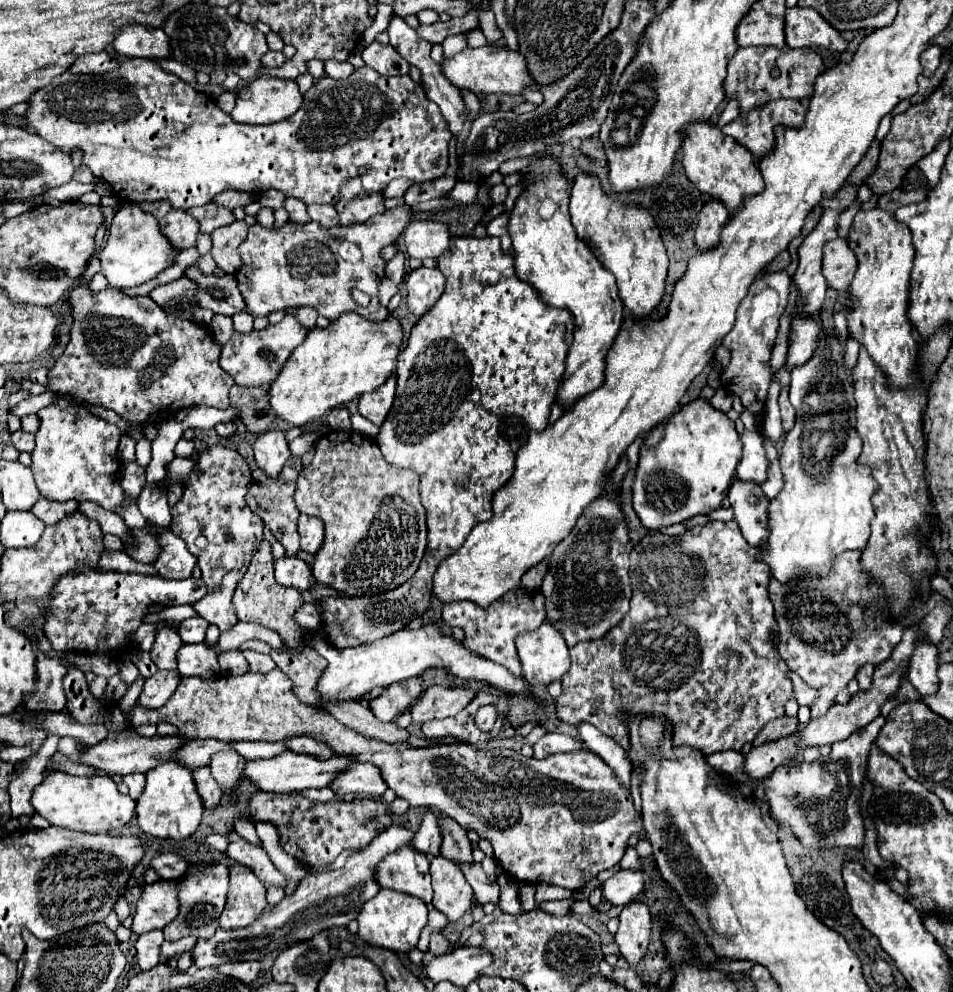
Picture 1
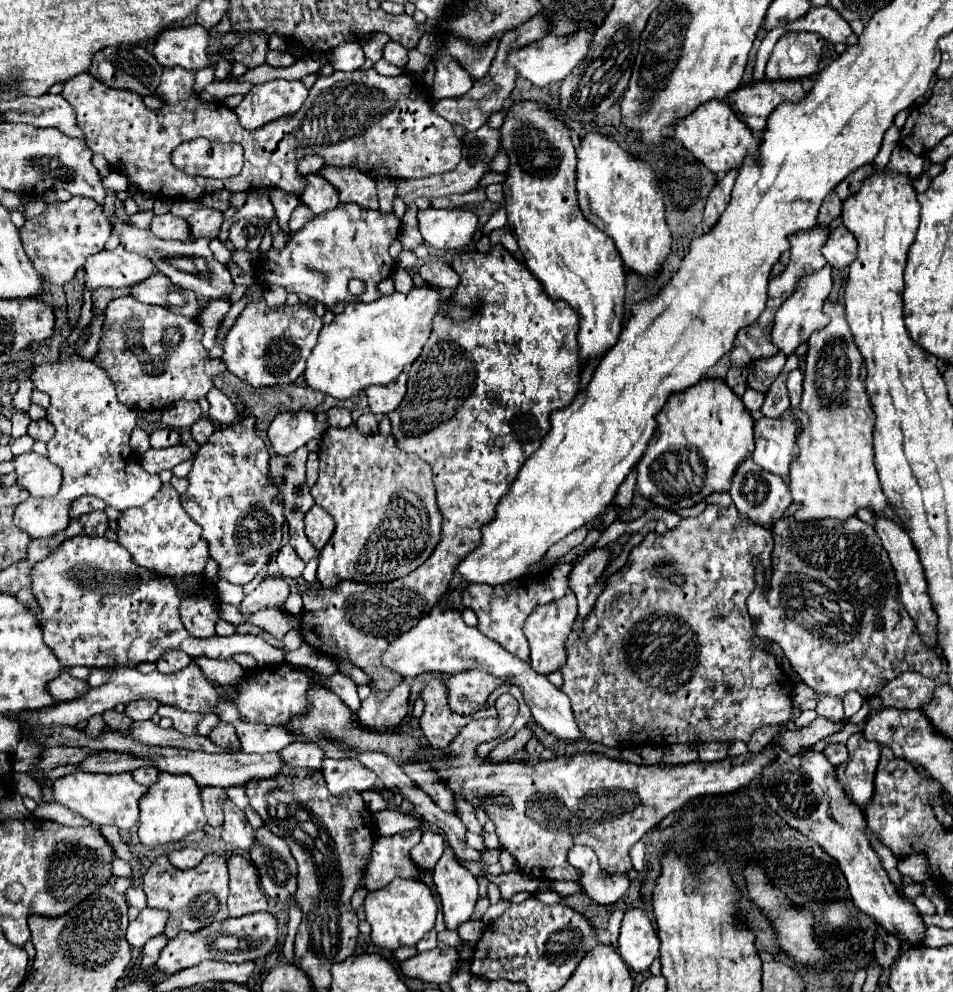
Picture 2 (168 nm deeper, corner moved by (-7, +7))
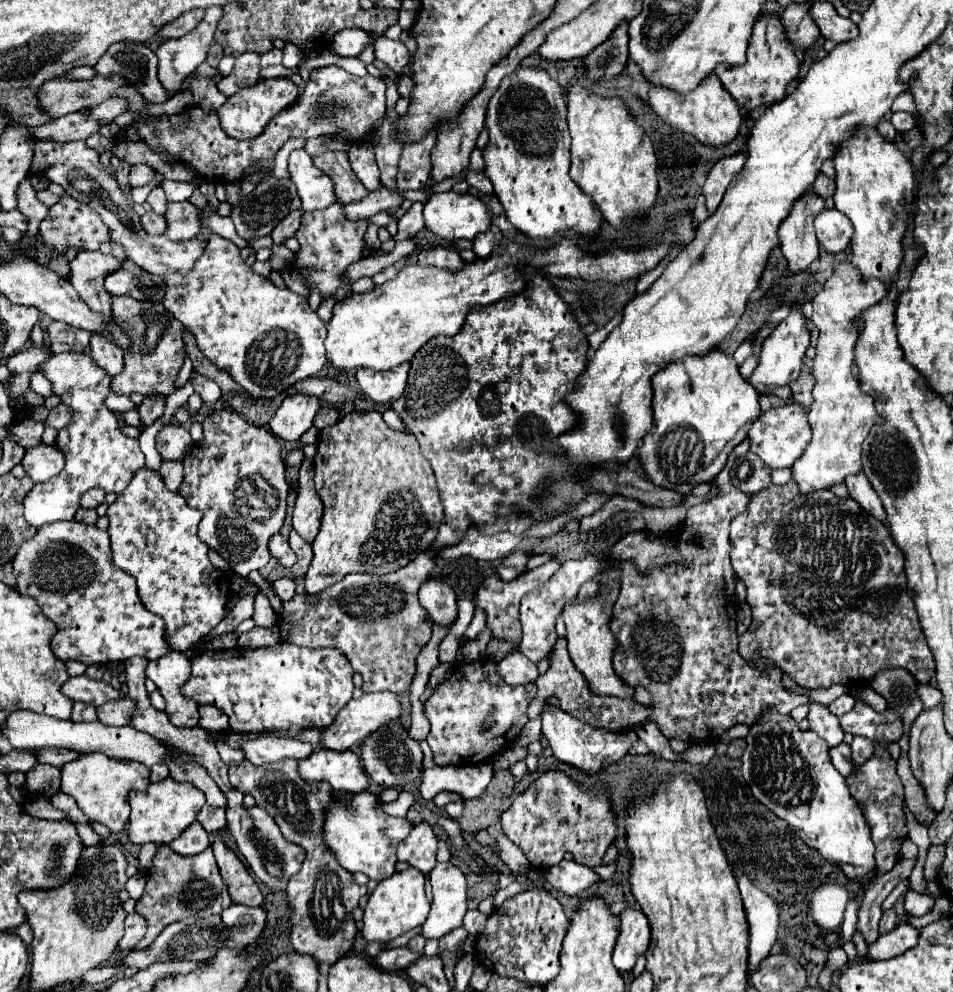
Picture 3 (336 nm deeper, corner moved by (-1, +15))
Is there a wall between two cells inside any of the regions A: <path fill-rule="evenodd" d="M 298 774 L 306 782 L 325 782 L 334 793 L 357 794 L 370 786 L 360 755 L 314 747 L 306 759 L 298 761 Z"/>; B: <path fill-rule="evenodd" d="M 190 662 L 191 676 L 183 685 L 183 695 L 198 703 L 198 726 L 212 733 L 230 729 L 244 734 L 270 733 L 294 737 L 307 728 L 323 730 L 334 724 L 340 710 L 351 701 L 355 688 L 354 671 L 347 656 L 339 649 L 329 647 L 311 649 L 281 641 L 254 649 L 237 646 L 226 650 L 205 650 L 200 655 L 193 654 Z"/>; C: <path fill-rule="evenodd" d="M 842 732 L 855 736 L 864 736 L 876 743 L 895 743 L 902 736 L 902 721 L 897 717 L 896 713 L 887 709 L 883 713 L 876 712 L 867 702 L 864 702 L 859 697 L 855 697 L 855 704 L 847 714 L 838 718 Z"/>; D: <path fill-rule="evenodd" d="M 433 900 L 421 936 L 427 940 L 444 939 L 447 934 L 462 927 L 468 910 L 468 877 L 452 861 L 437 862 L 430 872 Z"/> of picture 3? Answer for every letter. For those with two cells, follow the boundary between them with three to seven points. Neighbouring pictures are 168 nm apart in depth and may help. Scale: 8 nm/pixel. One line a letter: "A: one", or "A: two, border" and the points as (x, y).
A: one
B: two, border (198, 705), (201, 703), (214, 704), (227, 716), (227, 723), (230, 728)
C: one
D: one

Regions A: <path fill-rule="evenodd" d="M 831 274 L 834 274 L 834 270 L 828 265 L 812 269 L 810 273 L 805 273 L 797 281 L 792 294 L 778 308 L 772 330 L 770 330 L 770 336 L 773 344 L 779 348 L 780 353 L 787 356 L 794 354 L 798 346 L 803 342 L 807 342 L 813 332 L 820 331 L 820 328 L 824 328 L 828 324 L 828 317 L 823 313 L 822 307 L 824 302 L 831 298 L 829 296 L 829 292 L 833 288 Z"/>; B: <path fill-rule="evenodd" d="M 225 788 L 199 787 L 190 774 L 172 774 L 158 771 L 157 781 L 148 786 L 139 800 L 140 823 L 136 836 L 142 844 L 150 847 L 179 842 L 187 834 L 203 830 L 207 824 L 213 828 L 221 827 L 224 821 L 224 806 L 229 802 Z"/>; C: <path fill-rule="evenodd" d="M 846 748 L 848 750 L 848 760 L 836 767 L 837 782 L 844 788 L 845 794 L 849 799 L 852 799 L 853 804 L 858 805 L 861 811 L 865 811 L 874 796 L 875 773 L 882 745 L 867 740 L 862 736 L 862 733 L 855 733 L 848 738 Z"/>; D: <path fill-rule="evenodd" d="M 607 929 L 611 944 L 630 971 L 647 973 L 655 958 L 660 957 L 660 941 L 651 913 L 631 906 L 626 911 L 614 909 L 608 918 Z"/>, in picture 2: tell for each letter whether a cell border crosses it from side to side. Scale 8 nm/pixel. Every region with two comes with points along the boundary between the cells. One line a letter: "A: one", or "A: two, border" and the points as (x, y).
A: one
B: two, border (200, 787), (198, 795), (208, 823)
C: one
D: two, border (625, 911), (619, 926), (618, 949)

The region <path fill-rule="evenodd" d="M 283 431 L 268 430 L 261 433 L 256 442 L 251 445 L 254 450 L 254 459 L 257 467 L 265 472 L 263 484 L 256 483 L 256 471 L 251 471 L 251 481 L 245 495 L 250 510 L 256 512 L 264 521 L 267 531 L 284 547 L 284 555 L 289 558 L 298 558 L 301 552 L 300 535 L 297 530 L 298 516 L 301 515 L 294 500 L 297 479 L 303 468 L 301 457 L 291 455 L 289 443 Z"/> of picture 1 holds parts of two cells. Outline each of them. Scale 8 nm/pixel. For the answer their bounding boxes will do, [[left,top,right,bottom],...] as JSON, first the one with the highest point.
[[251,429,291,479],[245,455,303,558]]

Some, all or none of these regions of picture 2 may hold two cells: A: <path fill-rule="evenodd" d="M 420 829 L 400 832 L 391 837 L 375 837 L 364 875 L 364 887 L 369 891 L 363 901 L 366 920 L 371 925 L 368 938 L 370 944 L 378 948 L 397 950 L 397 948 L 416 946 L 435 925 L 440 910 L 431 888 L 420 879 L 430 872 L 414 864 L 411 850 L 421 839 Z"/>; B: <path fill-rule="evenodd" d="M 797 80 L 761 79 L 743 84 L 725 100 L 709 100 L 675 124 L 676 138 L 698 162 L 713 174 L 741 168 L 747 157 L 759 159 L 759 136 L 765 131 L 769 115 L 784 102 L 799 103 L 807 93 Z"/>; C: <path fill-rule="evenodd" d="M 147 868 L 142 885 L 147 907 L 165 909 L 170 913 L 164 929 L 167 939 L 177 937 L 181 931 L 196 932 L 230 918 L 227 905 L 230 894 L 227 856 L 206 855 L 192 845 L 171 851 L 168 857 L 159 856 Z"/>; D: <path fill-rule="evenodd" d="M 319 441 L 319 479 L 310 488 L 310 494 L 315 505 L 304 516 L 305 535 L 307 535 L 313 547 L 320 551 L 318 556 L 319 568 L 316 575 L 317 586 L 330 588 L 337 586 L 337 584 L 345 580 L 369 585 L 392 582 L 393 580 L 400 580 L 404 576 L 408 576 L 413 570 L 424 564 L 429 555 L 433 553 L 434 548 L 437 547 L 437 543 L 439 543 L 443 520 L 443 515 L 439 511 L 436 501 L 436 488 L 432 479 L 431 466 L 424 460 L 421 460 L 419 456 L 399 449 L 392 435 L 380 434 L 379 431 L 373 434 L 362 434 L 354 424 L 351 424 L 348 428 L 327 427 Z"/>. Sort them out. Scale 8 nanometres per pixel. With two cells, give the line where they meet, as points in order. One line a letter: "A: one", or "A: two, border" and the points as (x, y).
A: two, border (419, 879), (396, 877), (383, 887), (369, 891)
B: two, border (725, 99), (736, 116), (758, 136)
C: two, border (205, 854), (196, 865), (186, 869), (180, 869), (175, 866), (168, 857)
D: two, border (315, 505), (319, 505), (334, 521), (332, 534), (319, 550)

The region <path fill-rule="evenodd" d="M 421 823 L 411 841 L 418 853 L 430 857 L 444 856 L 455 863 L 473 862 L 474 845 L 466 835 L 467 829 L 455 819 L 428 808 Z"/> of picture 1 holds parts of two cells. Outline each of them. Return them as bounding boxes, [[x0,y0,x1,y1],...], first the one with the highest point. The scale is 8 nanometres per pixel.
[[411,808,442,856],[438,814,474,863]]

